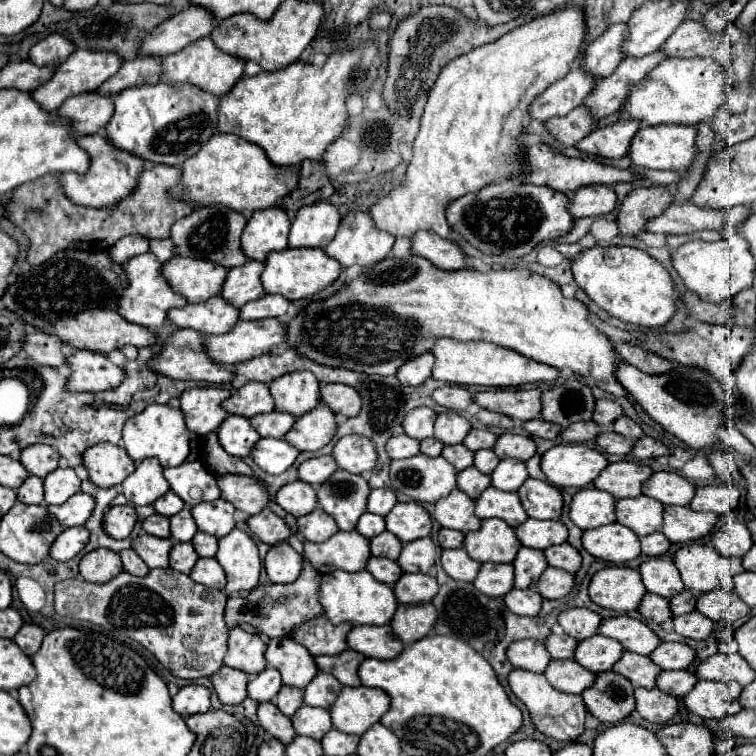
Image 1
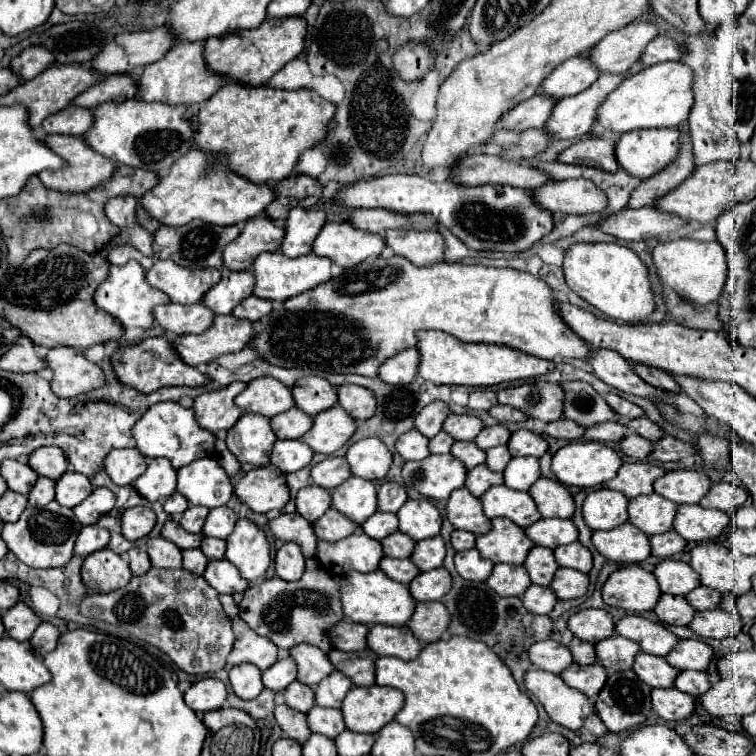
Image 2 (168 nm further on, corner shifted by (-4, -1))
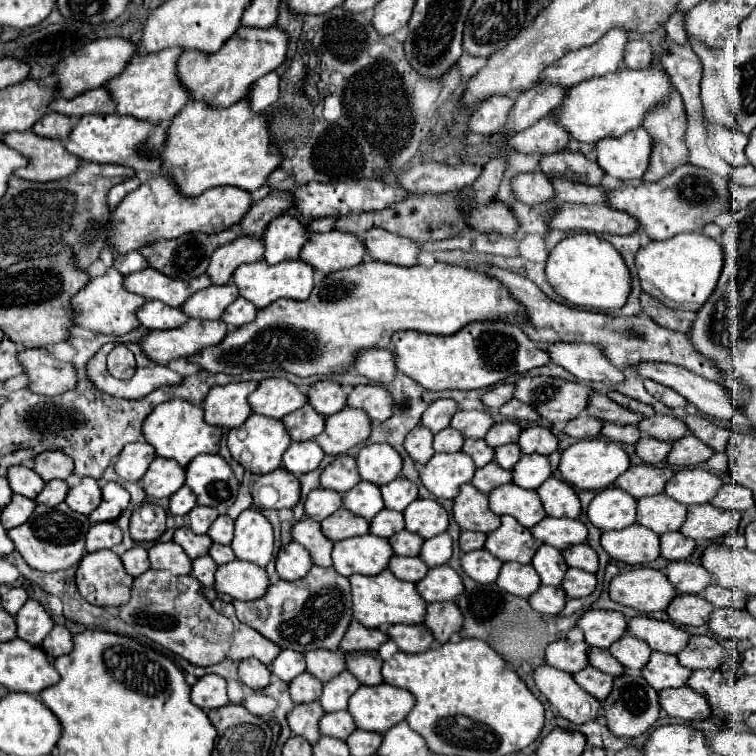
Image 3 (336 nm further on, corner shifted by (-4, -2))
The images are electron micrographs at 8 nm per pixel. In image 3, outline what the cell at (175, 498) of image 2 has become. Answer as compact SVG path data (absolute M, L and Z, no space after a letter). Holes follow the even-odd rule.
M183 486L181 490L177 490L177 492L169 498L169 510L171 510L171 514L179 514L179 516L189 514L189 512L197 506L195 500L197 500L197 498L195 498L195 494L191 492L191 488L189 488L189 486Z

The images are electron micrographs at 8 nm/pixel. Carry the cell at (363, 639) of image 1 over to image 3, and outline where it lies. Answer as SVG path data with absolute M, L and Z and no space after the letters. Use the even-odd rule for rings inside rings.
M395 624L395 626L389 628L387 634L399 646L399 650L403 650L407 654L409 652L417 654L417 652L423 652L423 650L429 650L433 646L433 640L435 640L431 630L425 624L419 624L419 626Z

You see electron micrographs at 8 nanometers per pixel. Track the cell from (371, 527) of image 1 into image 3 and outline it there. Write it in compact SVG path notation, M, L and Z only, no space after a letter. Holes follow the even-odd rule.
M383 508L381 512L377 512L377 516L371 520L371 534L381 536L381 538L389 538L395 532L403 530L405 522L403 522L403 514L397 510L389 510Z

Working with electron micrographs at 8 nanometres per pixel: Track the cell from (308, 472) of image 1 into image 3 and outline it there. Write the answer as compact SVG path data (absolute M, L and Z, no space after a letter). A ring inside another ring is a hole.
M351 456L335 458L321 474L321 486L335 490L339 494L351 490L359 482L361 482L361 476L357 472L357 462Z

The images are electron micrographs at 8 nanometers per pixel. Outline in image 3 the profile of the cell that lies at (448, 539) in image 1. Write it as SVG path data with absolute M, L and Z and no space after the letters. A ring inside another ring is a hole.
M461 532L461 538L459 538L459 546L463 552L473 552L473 550L479 550L485 546L485 540L487 540L487 534L483 532Z

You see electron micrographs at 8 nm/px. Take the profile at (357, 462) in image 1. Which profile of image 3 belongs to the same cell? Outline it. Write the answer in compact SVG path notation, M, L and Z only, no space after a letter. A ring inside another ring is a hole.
M369 444L357 456L359 474L363 480L383 486L395 480L403 468L399 452L387 444Z

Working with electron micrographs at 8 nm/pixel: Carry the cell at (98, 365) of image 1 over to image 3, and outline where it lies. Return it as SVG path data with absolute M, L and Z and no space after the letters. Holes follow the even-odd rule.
M27 348L19 352L19 364L29 378L29 390L43 396L63 394L77 384L77 370L69 362L55 360L45 348Z

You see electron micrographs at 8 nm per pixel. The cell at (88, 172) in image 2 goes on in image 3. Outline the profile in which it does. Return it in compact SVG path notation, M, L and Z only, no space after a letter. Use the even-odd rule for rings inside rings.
M31 130L3 134L1 142L29 160L25 168L15 170L15 176L23 180L51 182L63 176L71 176L71 172L75 172L75 168L79 166L79 158L71 156L63 148L61 140L35 136Z

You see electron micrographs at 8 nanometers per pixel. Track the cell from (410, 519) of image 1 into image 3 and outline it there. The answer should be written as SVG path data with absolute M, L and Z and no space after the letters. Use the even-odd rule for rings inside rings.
M417 498L409 508L405 508L403 516L405 528L421 534L425 540L445 532L449 526L449 514L437 500Z

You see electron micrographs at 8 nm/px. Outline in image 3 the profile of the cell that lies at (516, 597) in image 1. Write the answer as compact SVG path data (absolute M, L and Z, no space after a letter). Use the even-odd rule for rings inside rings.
M539 586L539 590L529 598L529 604L541 614L561 614L565 602L567 594L559 586Z

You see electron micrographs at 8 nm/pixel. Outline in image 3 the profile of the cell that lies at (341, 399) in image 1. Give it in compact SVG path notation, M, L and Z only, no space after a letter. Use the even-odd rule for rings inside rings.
M355 386L347 398L347 406L365 410L375 422L385 422L393 414L391 392L383 386Z

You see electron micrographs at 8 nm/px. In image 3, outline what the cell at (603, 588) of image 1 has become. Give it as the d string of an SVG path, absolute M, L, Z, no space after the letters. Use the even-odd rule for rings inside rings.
M639 566L627 574L617 574L609 584L609 596L623 606L651 614L665 610L677 596L677 590L661 570Z

